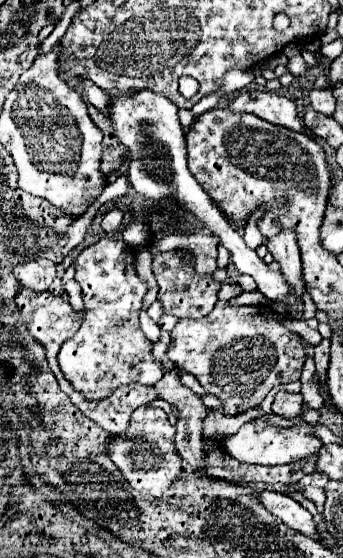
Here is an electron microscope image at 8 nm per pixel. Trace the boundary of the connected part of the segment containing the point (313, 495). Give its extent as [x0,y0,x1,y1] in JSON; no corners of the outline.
[303,486,326,516]

